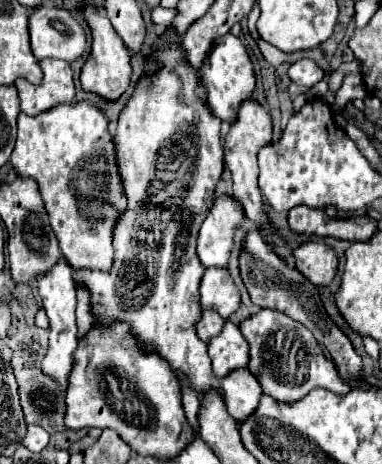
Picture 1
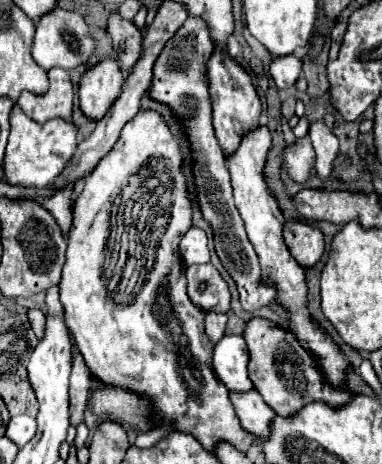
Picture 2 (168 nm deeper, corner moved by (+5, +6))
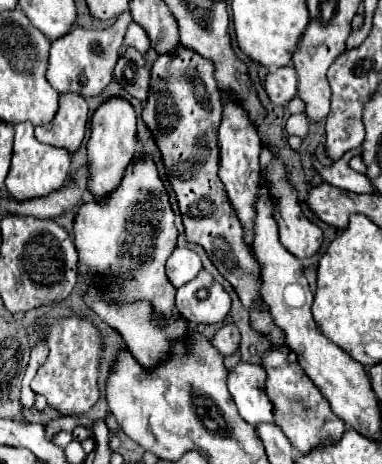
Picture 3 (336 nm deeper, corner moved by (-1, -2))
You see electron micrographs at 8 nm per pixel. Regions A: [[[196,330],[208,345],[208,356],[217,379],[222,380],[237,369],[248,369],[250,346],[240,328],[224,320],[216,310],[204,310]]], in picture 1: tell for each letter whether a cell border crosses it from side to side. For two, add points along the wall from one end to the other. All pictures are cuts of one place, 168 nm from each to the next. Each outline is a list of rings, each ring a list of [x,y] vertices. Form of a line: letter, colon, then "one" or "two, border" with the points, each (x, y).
A: two, border (226, 321), (219, 333), (207, 344)

